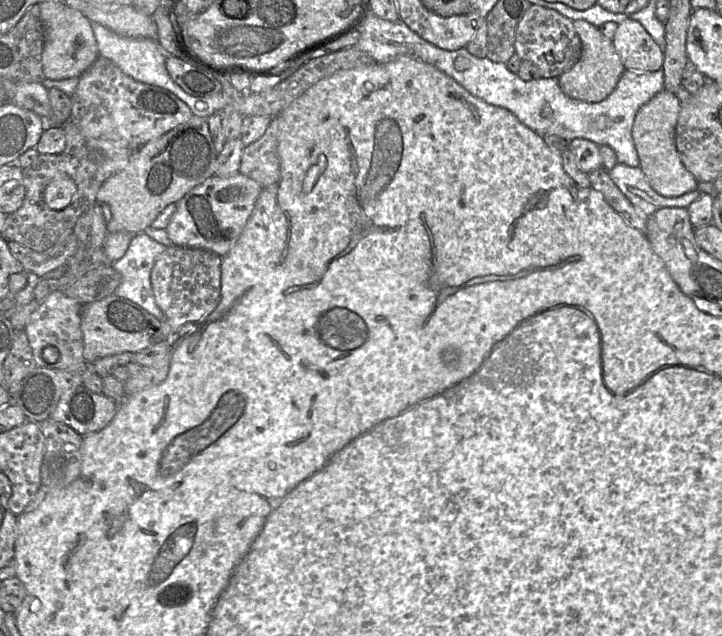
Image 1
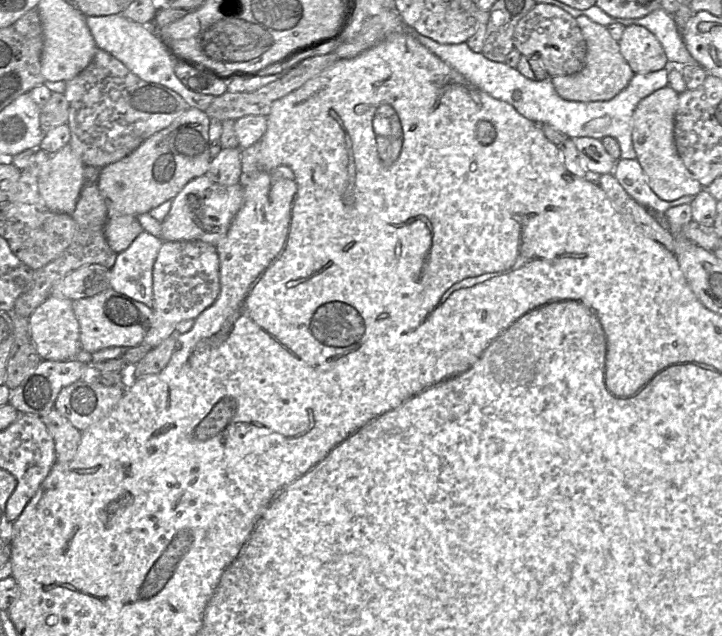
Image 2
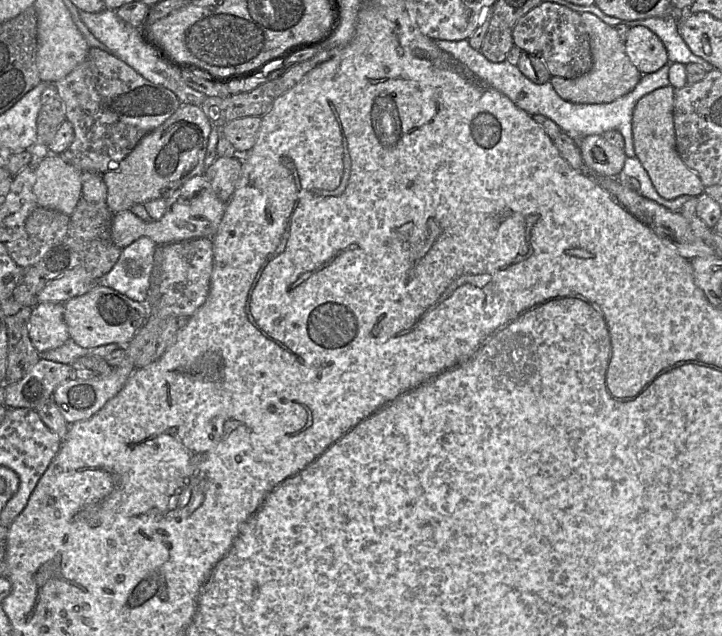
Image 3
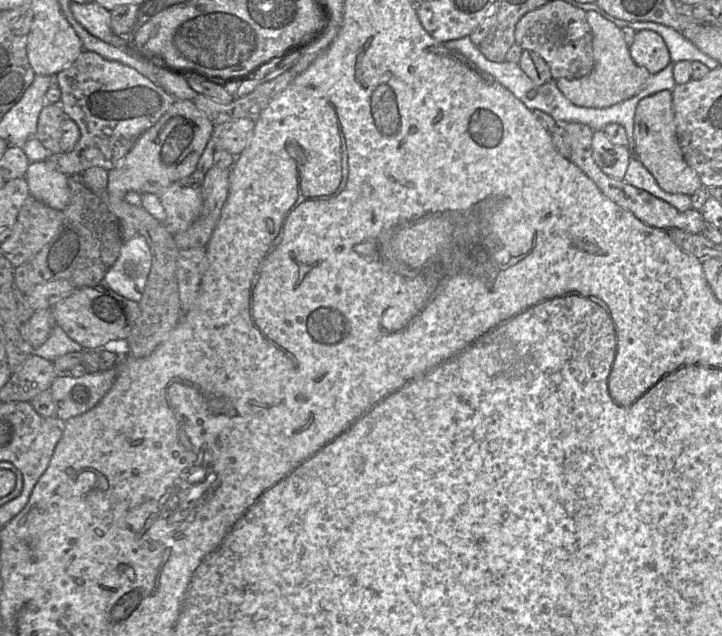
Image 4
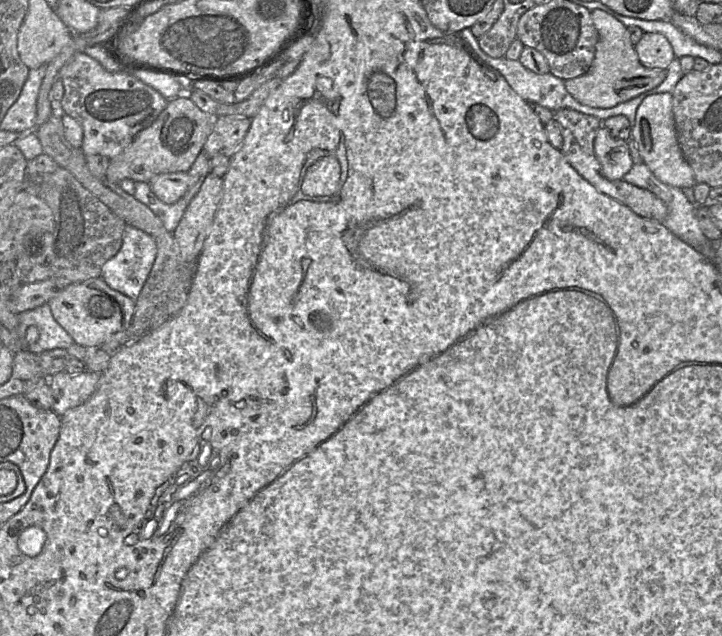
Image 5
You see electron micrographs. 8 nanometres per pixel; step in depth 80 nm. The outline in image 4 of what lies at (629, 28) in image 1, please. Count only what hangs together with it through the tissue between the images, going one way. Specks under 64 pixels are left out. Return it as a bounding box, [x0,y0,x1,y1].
[629,30,671,75]

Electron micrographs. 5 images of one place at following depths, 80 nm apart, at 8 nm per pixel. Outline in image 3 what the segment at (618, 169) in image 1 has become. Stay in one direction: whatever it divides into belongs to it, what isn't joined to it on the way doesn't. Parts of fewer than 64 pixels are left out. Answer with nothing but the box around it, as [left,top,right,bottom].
[617,156,692,211]

